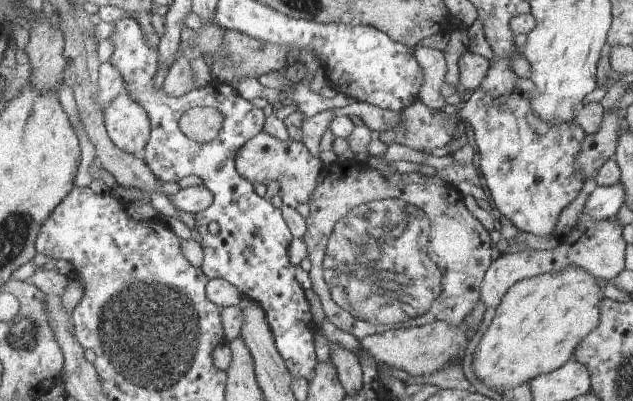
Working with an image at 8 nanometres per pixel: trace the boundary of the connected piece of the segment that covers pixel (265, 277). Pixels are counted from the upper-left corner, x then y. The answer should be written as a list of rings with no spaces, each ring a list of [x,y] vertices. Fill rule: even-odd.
[[[130,17],[121,18],[114,24],[114,30],[110,40],[114,44],[114,53],[109,61],[121,72],[125,89],[148,111],[152,121],[152,137],[142,154],[144,160],[150,165],[155,175],[164,181],[176,183],[183,177],[197,175],[215,196],[213,205],[198,213],[195,218],[195,230],[202,238],[200,243],[204,258],[201,264],[203,271],[210,277],[228,279],[236,285],[247,298],[257,302],[266,311],[271,329],[276,337],[278,350],[281,352],[286,366],[294,379],[302,379],[310,382],[316,376],[317,353],[315,353],[315,332],[319,329],[313,322],[311,305],[305,297],[305,288],[296,278],[296,266],[289,257],[289,246],[294,238],[291,229],[287,227],[280,209],[275,209],[267,199],[263,199],[255,193],[253,184],[245,179],[236,166],[239,150],[258,133],[264,131],[266,117],[265,111],[249,100],[237,94],[231,84],[220,81],[210,81],[204,88],[193,89],[184,96],[169,95],[163,87],[155,87],[155,73],[157,73],[157,57],[160,57],[159,48],[155,50],[144,34],[141,24]],[[190,107],[219,107],[225,114],[223,129],[210,142],[198,142],[183,133],[180,128],[180,119]]]

